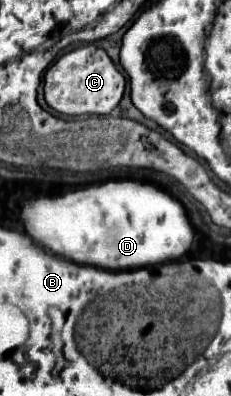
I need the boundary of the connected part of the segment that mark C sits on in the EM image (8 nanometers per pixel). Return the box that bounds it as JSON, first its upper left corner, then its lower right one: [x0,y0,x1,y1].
[43,45,125,115]

